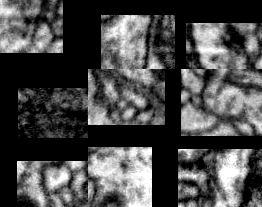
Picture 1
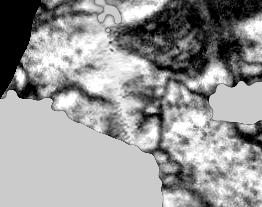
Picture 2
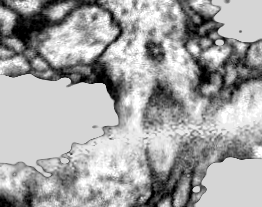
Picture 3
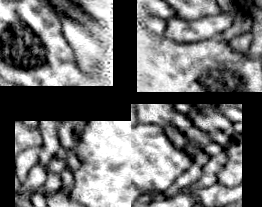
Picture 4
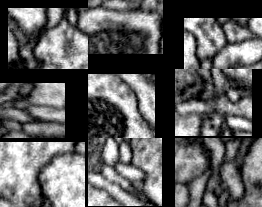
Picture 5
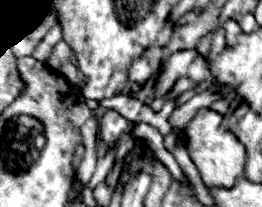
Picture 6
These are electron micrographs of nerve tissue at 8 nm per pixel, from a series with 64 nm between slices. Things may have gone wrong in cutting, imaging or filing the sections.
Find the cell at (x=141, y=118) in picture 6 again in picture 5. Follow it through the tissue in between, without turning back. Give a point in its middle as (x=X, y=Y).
(x=211, y=124)

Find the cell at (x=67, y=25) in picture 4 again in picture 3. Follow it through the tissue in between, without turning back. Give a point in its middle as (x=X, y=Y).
(x=181, y=198)

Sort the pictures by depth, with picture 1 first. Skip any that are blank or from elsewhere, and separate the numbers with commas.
1, 2, 3, 4, 5, 6

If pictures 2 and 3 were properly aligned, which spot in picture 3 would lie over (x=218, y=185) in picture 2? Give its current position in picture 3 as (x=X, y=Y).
(x=61, y=202)

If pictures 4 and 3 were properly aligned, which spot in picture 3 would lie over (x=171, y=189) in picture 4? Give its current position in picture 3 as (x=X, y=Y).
(x=56, y=71)

